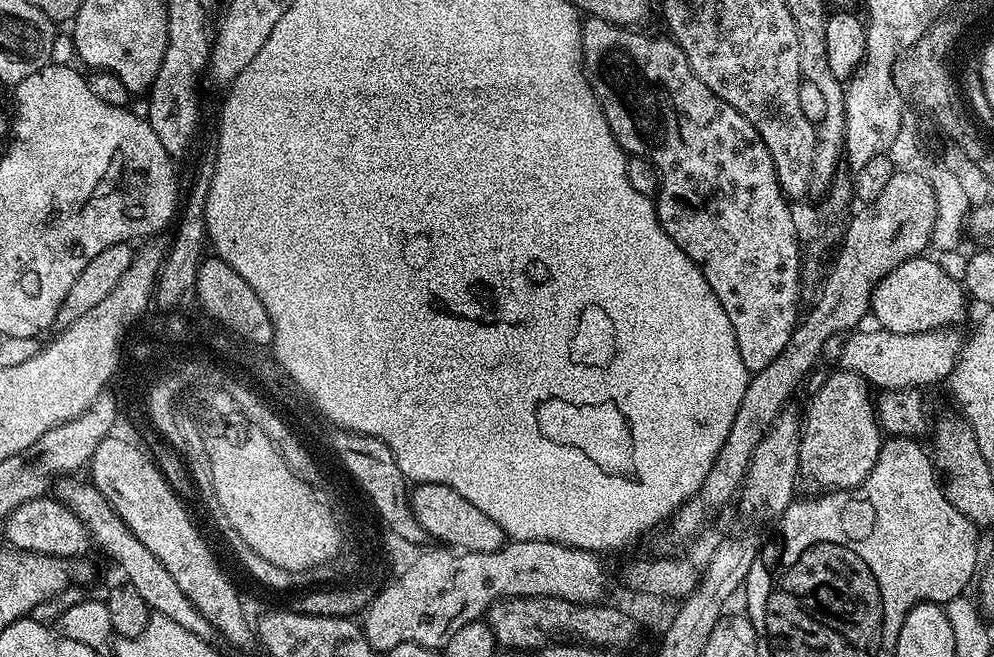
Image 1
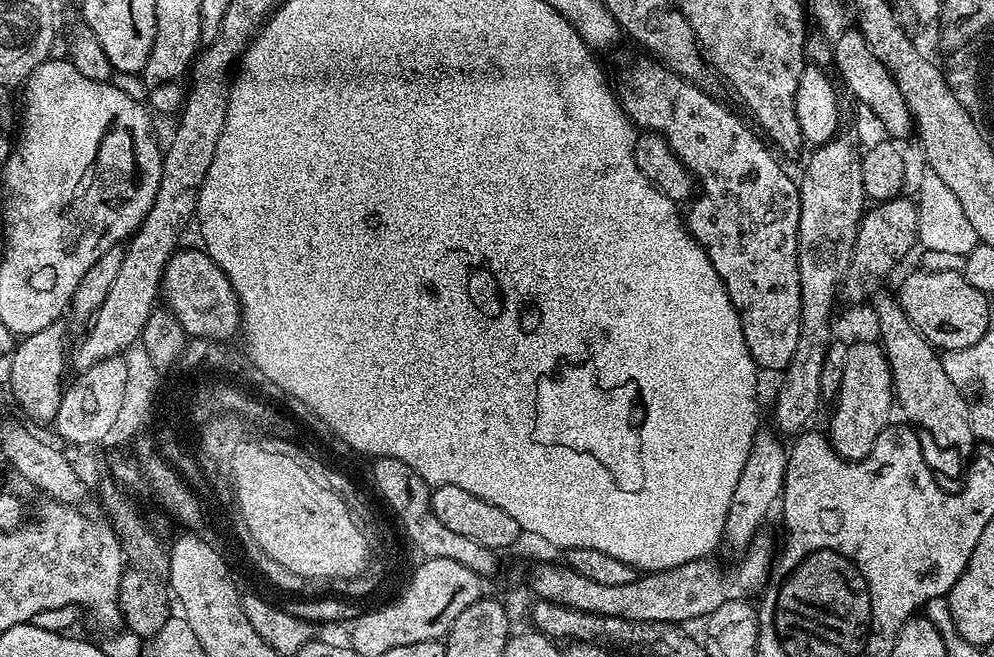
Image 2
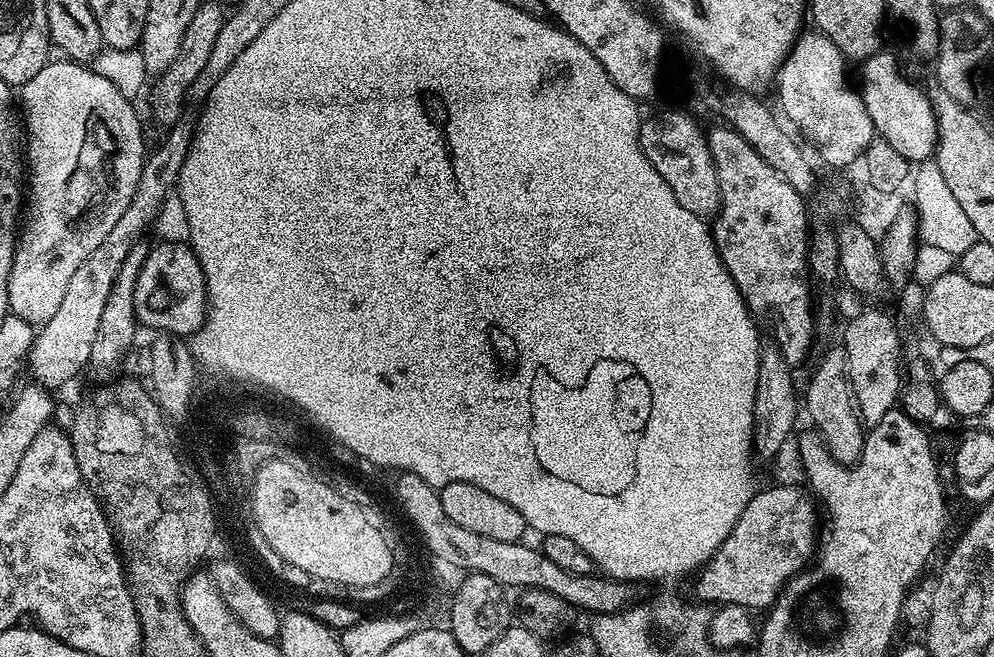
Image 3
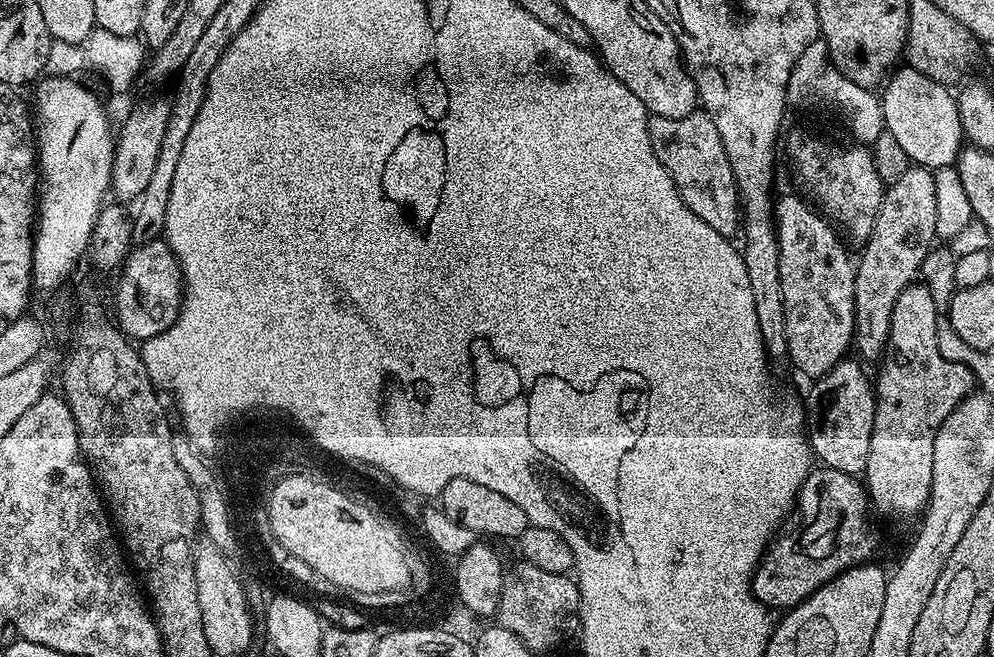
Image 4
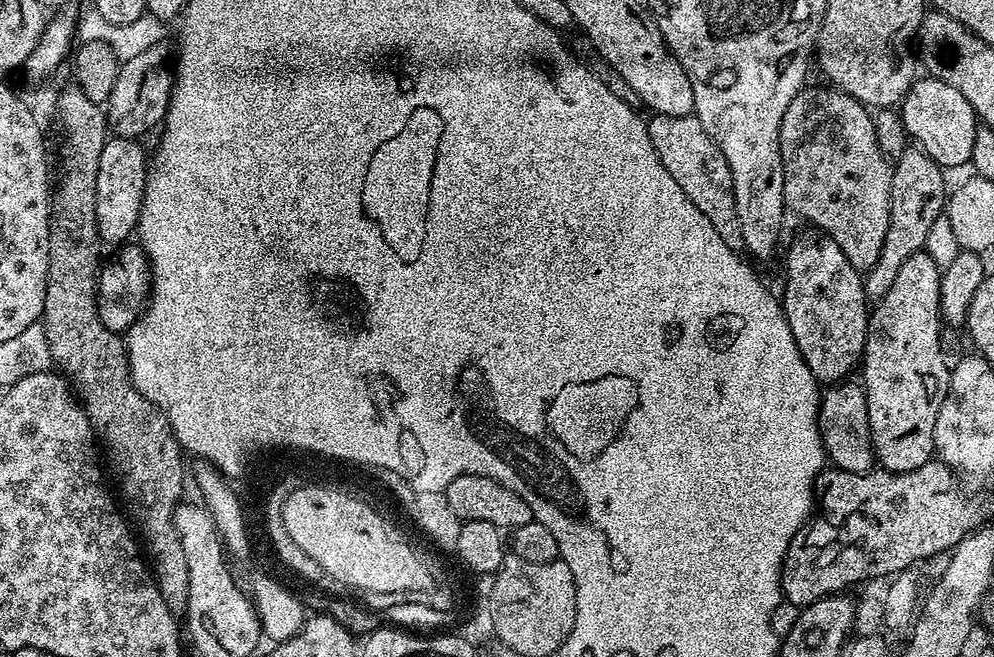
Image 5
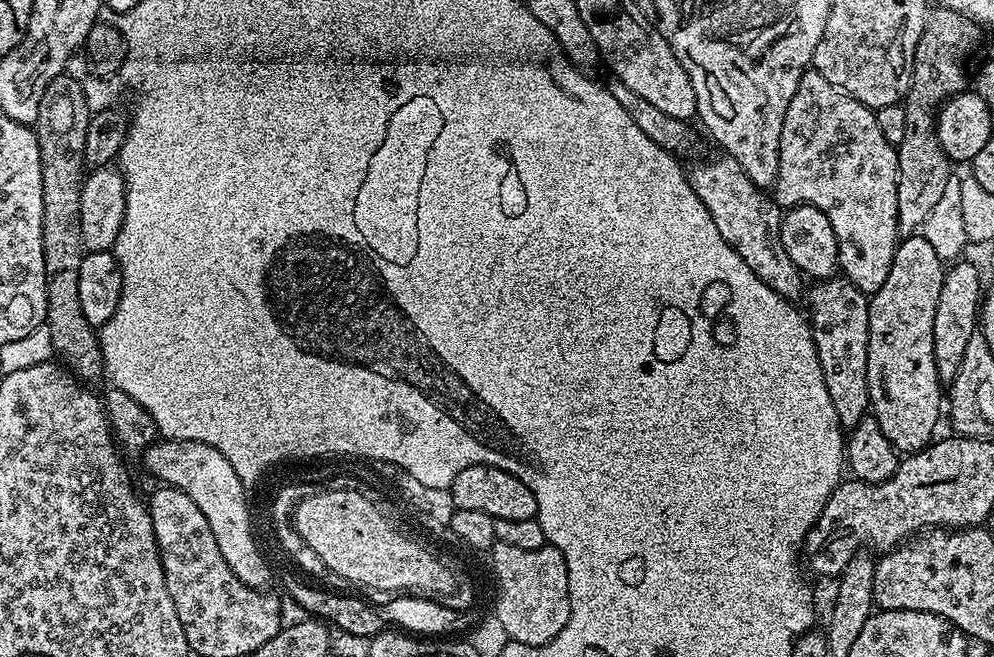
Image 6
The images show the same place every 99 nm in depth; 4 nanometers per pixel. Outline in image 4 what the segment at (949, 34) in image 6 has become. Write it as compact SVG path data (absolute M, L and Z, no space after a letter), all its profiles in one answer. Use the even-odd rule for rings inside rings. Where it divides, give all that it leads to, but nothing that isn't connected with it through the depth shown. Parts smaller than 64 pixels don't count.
M910 166L902 178L898 178L892 184L887 185L884 189L884 201L880 203L880 213L876 216L876 221L872 227L872 232L868 236L867 240L863 241L862 248L864 248L864 253L861 254L860 260L855 261L854 267L856 270L856 277L854 278L854 322L856 323L856 339L854 341L855 351L860 351L858 353L859 359L861 361L867 362L867 360L873 360L873 362L879 361L881 359L882 353L884 351L885 341L888 339L890 334L890 314L894 314L894 302L898 302L898 294L902 294L902 290L907 288L909 284L913 283L917 279L920 267L923 264L923 259L926 258L928 251L933 247L934 241L937 239L936 226L935 223L938 220L938 209L937 209L937 195L935 193L935 178L933 176L933 169L931 168L921 168L919 166Z

